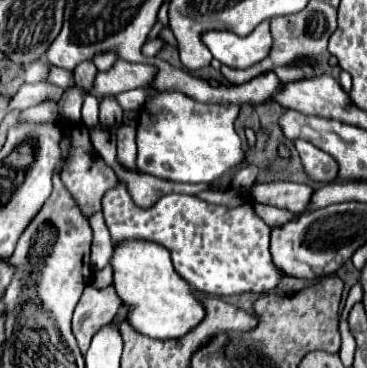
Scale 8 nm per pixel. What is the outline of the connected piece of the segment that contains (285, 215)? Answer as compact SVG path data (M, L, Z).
M254 204L256 212L260 214L260 218L268 224L268 226L276 226L276 224L284 224L288 220L292 220L294 216L286 210L280 210L280 208L274 208L274 206L262 206L262 204Z

